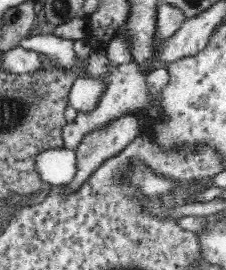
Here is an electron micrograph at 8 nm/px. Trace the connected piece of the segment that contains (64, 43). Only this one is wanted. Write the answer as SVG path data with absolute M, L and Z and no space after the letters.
M52 32L25 37L20 43L27 50L45 53L57 68L78 70L81 61L76 56L73 45L74 40L57 37Z

